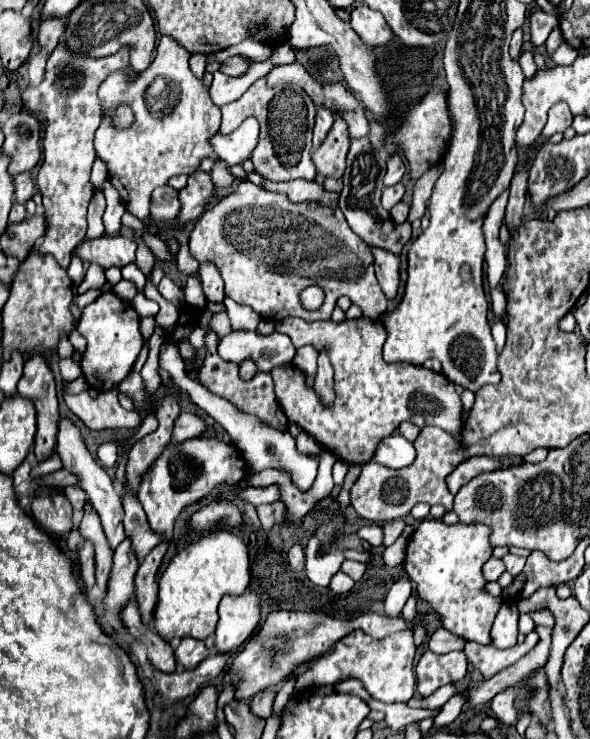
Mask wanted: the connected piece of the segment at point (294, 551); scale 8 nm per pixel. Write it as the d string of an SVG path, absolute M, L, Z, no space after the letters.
M294 544L288 554L286 554L286 560L288 560L288 566L292 570L304 570L304 552L302 552L302 546L300 544Z

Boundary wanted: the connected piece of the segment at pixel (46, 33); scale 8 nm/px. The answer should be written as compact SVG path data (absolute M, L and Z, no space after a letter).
M64 20L42 22L40 30L38 30L38 44L40 44L40 48L52 52L58 46L62 30L64 30Z

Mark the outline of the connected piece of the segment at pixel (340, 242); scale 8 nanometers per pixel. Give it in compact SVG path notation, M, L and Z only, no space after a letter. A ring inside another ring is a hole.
M242 180L232 194L220 198L196 220L188 246L192 258L196 258L200 264L212 262L218 268L228 298L250 306L260 316L278 316L272 320L282 320L286 316L298 316L306 322L330 320L340 296L348 296L356 306L360 306L362 316L370 320L376 320L388 308L388 300L374 276L370 246L366 246L364 240L350 230L340 210L318 206L314 202L294 204L284 194L268 192L248 180ZM312 284L322 286L326 292L326 300L316 312L308 312L300 306L300 292Z

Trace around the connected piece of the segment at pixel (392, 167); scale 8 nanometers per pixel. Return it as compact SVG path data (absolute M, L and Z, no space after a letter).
M396 154L396 156L392 156L392 158L388 160L388 172L386 172L386 176L384 176L384 186L394 186L394 184L398 184L398 182L402 180L402 176L404 176L404 162L402 162L402 158Z

